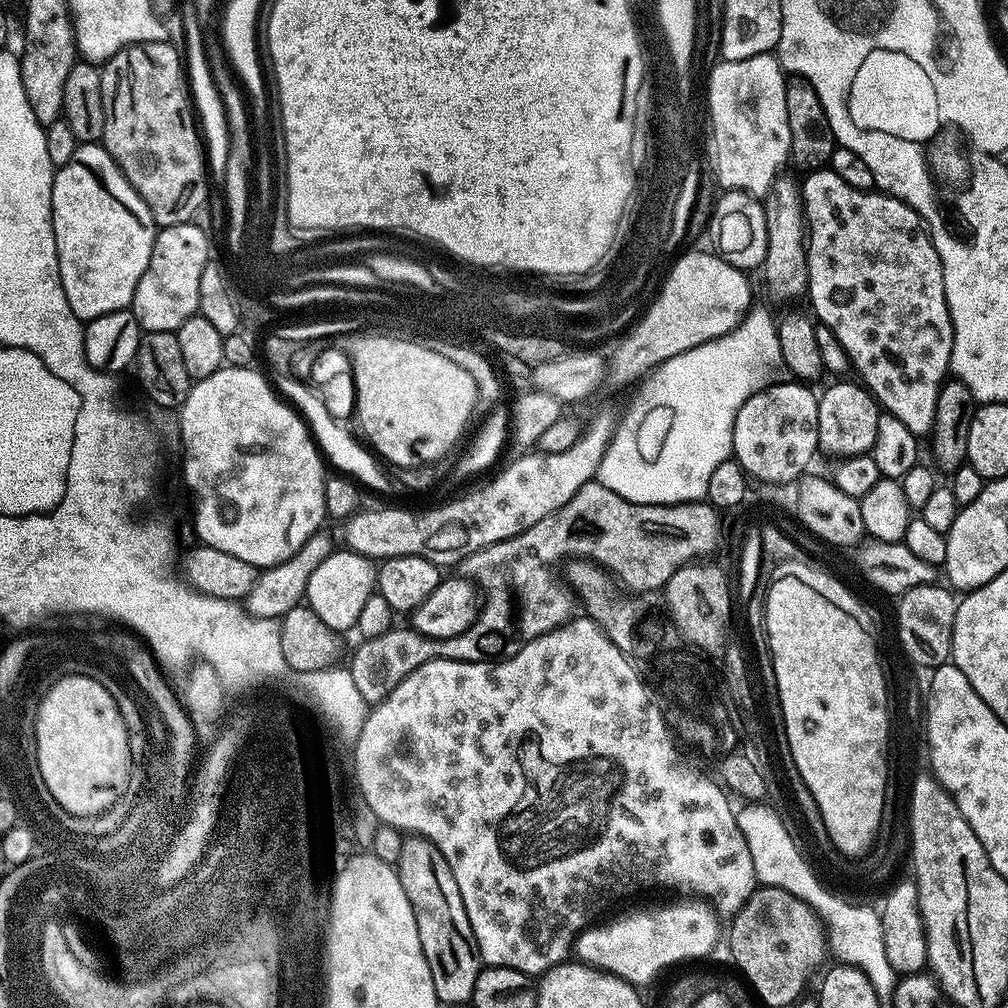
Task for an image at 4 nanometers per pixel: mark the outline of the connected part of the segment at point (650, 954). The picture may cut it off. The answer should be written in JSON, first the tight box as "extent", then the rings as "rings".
{"extent":[575,903,722,986],"rings":[[[692,903],[696,904],[668,904],[649,912],[632,912],[609,924],[589,926],[576,939],[575,955],[580,955],[577,957],[583,963],[612,976],[621,976],[633,986],[648,984],[671,964],[702,959],[715,946],[716,939],[719,936],[721,939],[722,924],[720,928],[717,913],[705,903]]]}

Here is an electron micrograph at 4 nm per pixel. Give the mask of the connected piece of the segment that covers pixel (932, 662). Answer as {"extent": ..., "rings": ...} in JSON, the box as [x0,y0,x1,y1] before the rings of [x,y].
{"extent":[895,583,958,670],"rings":[[[939,583],[919,584],[895,601],[896,628],[900,631],[900,644],[904,647],[905,654],[914,663],[921,664],[925,670],[949,663],[952,654],[954,614],[958,600],[951,596],[953,593],[947,587],[940,587]]]}

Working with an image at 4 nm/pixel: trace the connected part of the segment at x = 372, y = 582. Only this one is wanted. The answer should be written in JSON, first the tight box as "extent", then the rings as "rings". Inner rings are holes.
{"extent":[306,550,377,634],"rings":[[[335,550],[317,570],[310,576],[306,604],[312,608],[327,626],[341,634],[355,629],[358,622],[358,613],[366,598],[370,598],[377,591],[376,573],[377,565],[369,557],[351,550]]]}

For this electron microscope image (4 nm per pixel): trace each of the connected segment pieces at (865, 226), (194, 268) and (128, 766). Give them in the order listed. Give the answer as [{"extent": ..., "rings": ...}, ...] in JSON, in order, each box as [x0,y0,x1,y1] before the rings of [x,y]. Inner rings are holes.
[{"extent":[802,166,952,438],"rings":[[[828,166],[805,176],[808,177],[804,184],[802,180],[802,199],[808,245],[806,300],[816,311],[815,319],[838,338],[849,365],[854,372],[856,368],[863,387],[876,397],[881,409],[910,426],[917,438],[927,437],[932,430],[940,386],[945,383],[952,363],[952,319],[938,250],[934,250],[924,221],[897,196],[855,189]]]},{"extent":[130,223,210,332],"rings":[[[190,223],[165,224],[157,231],[148,271],[138,282],[136,296],[130,305],[130,311],[135,314],[144,332],[175,330],[182,322],[186,322],[190,310],[197,307],[200,271],[210,260],[208,241],[209,234]],[[160,300],[168,307],[168,312],[156,312]]]},{"extent":[34,675,134,818],"rings":[[[85,675],[59,677],[43,693],[43,700],[37,710],[34,744],[34,761],[40,769],[41,779],[49,788],[50,794],[72,816],[93,818],[117,807],[118,801],[127,790],[128,778],[134,771],[134,749],[129,744],[123,716],[117,711],[113,690]]]}]

